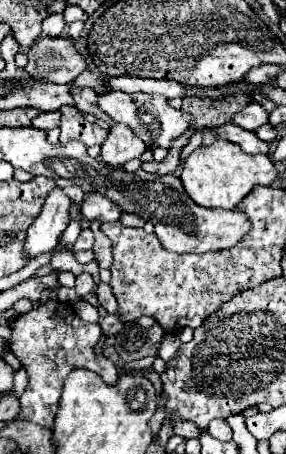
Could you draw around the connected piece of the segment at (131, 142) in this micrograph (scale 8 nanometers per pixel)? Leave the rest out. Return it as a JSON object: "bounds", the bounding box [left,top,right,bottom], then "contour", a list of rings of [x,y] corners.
{"bounds":[100,124,146,166],"contour":[[[114,124],[102,144],[100,158],[110,164],[110,166],[124,166],[132,158],[140,158],[140,154],[146,150],[146,144],[136,138],[136,134],[124,126],[124,124]]]}

